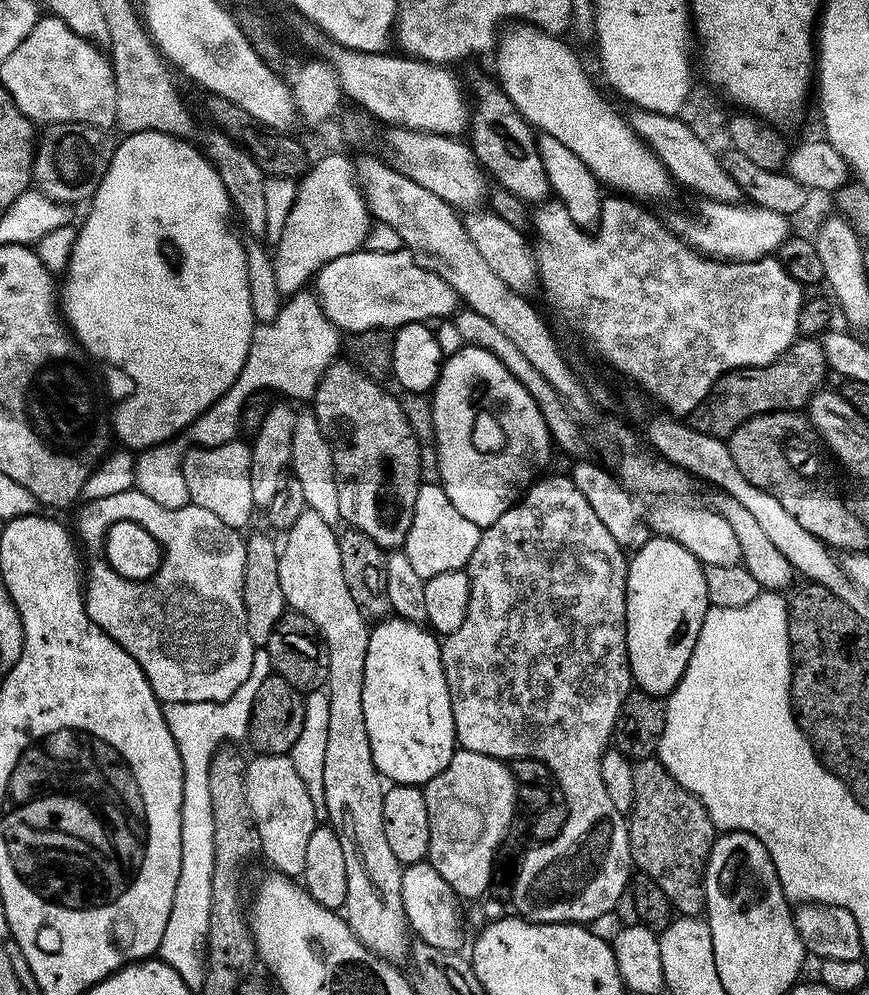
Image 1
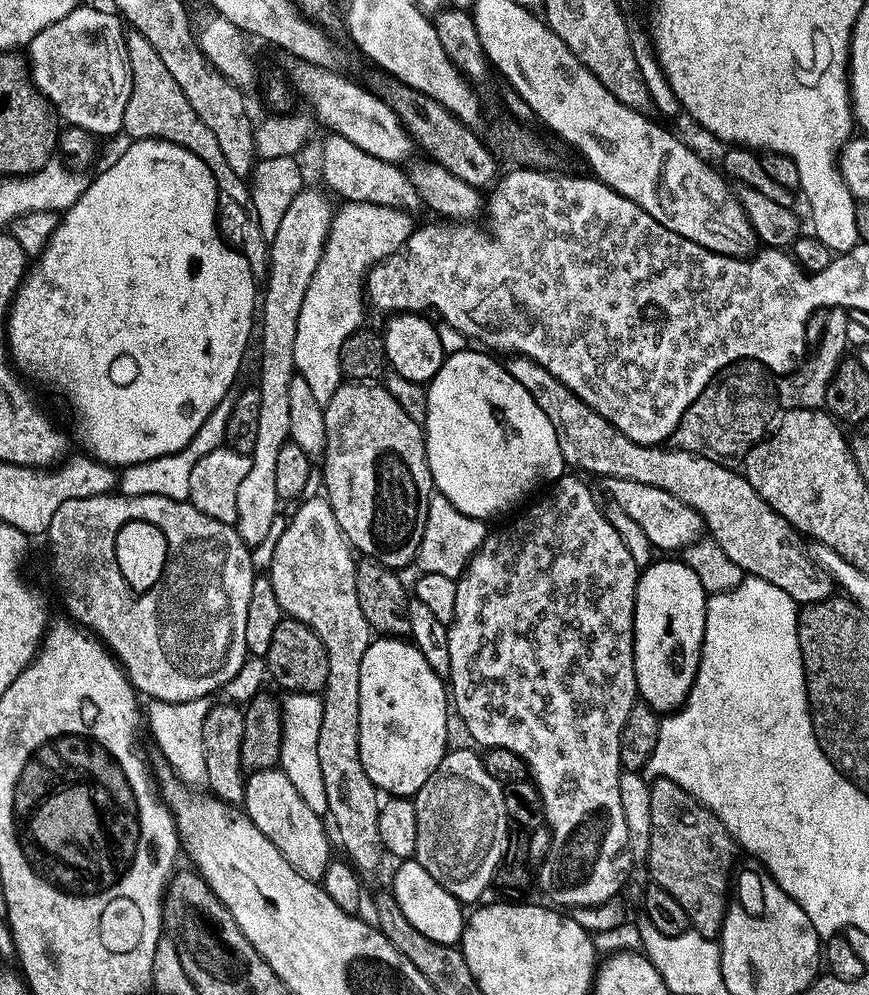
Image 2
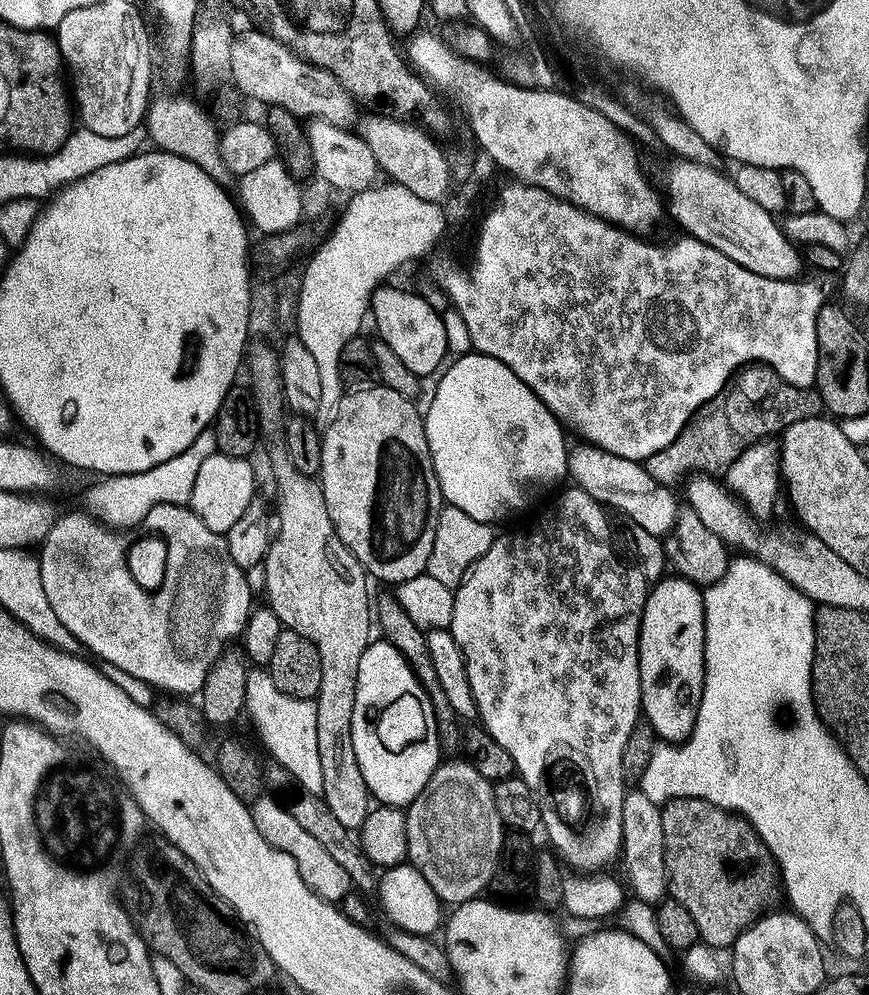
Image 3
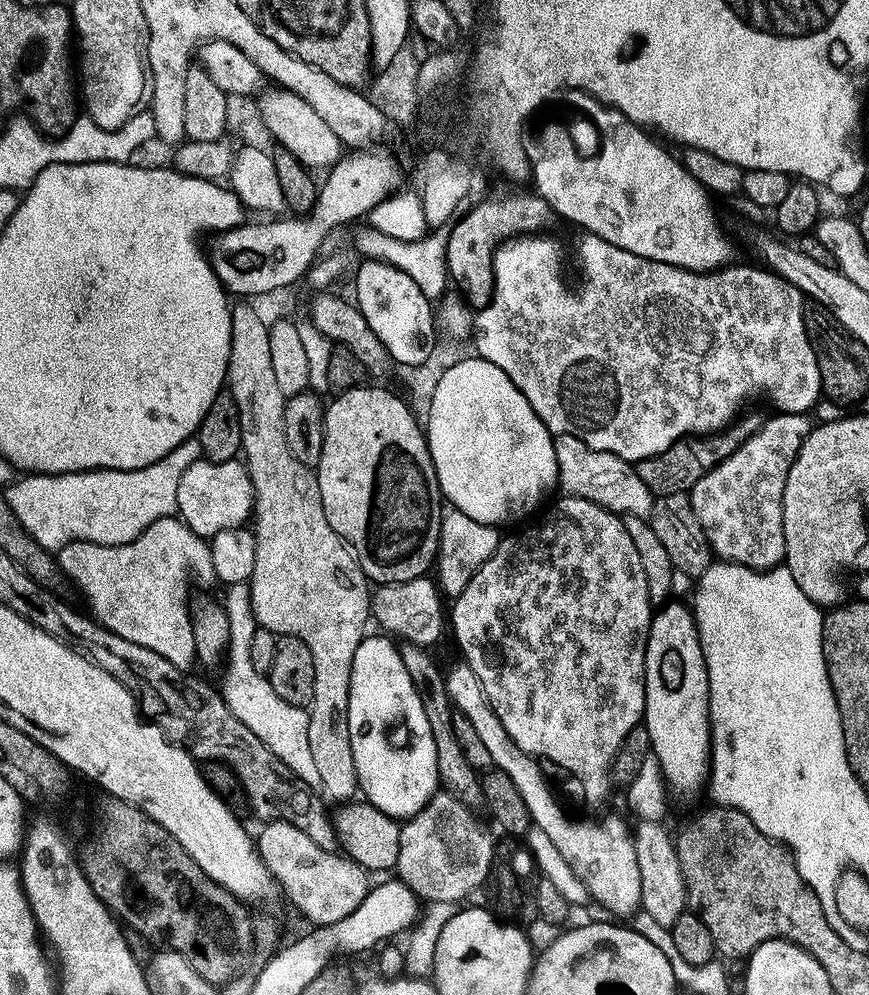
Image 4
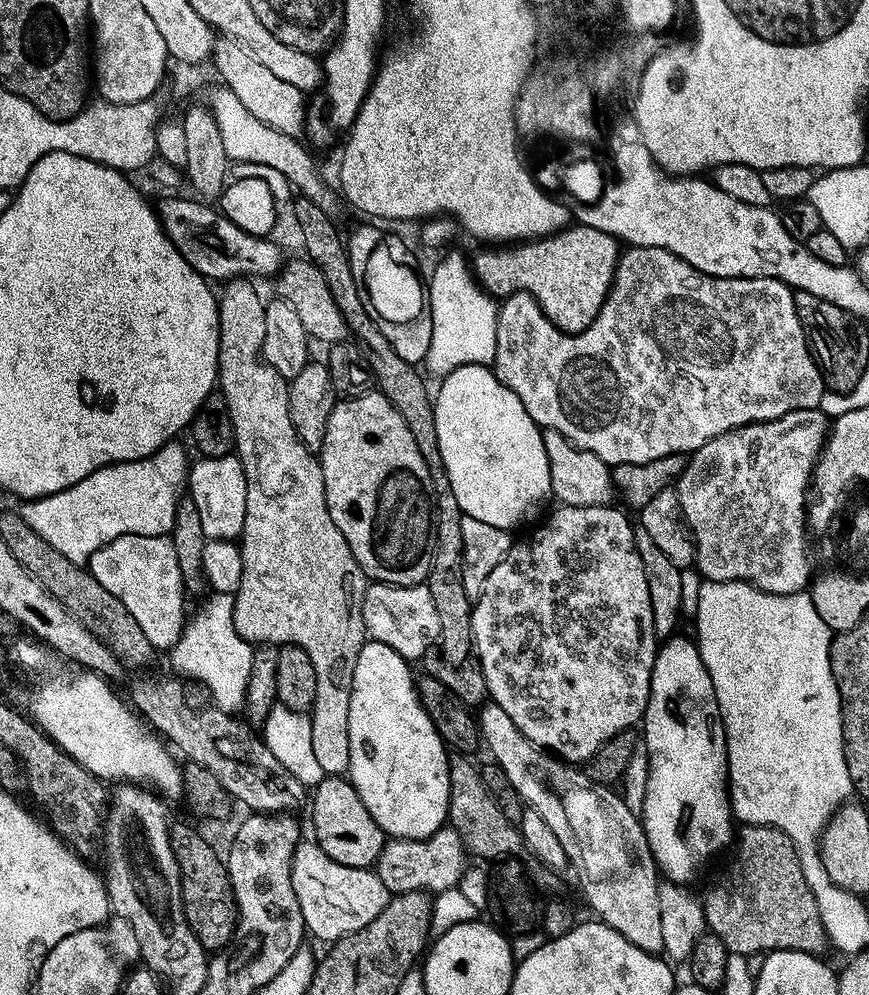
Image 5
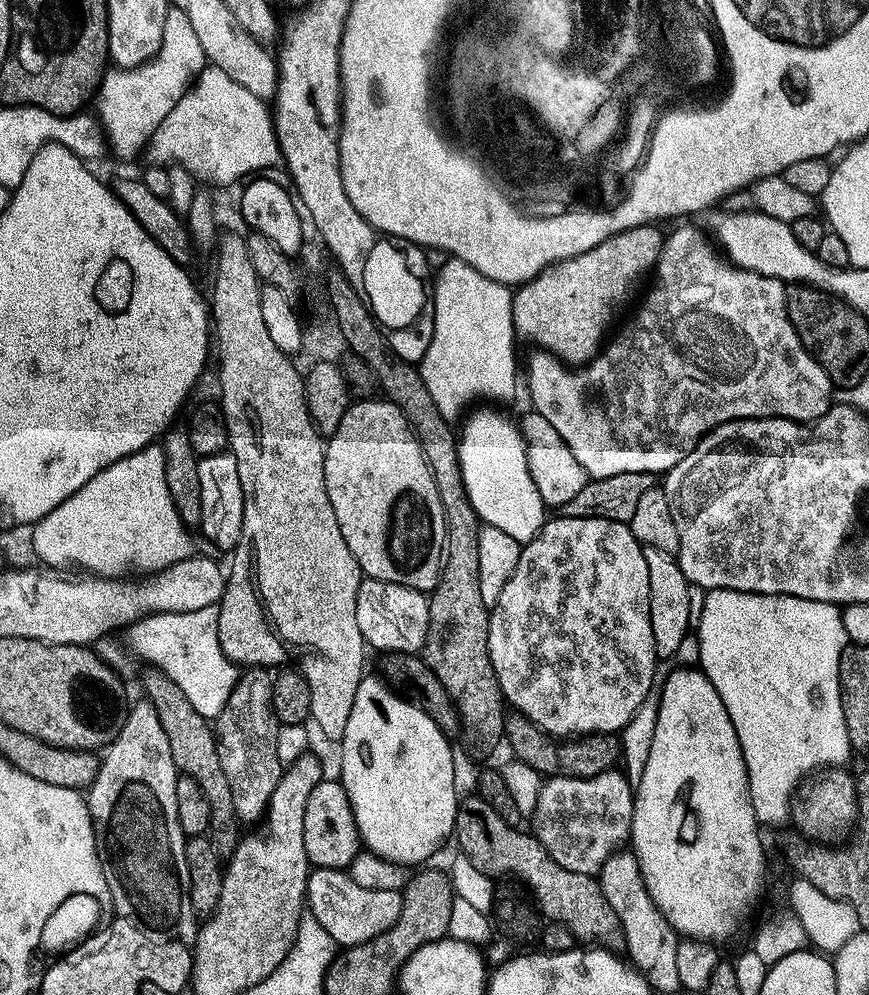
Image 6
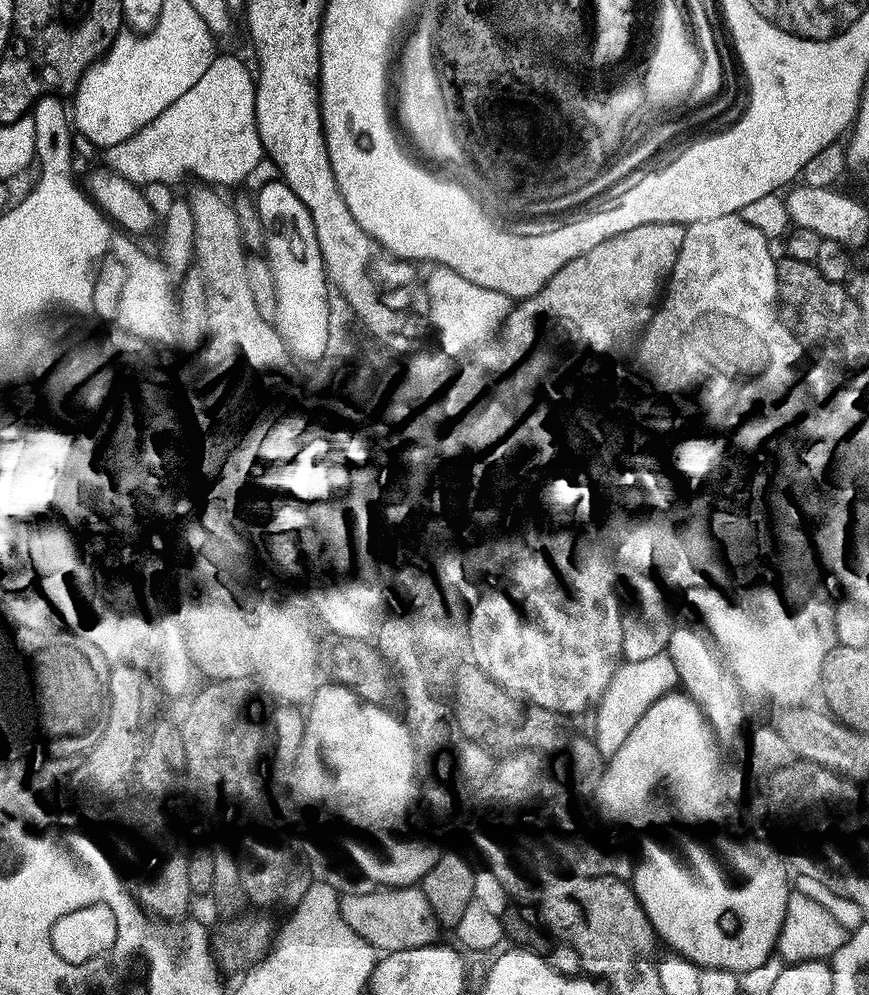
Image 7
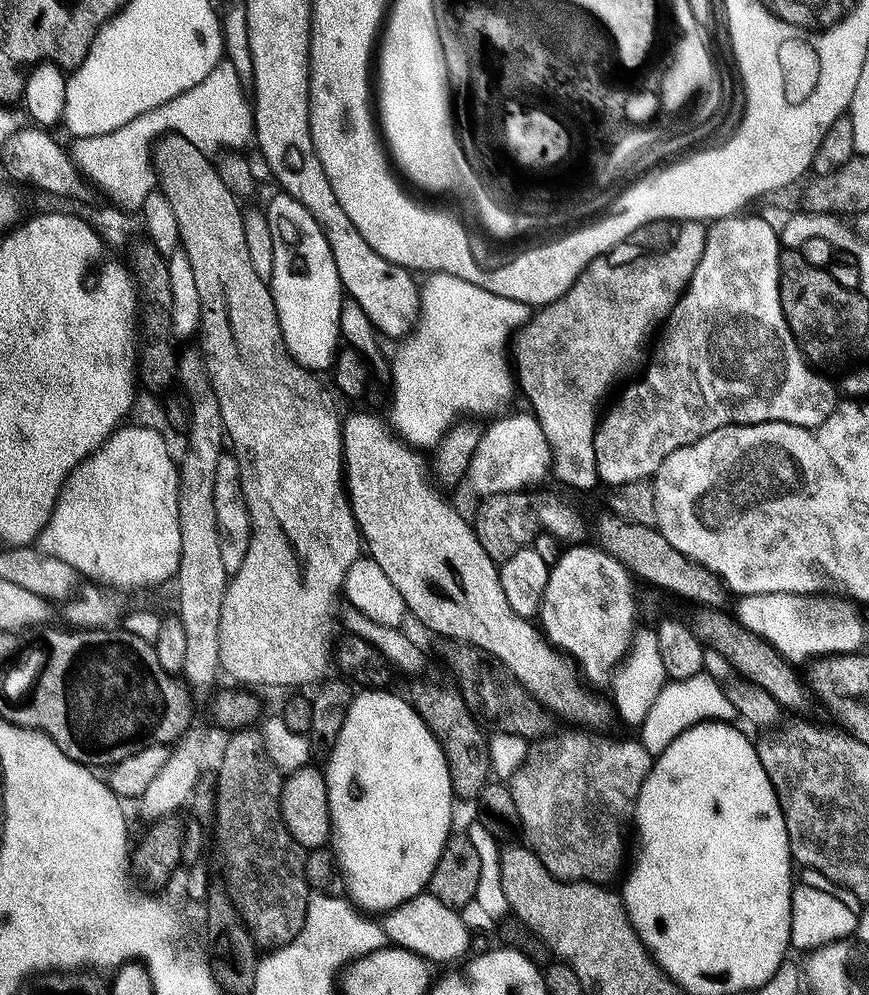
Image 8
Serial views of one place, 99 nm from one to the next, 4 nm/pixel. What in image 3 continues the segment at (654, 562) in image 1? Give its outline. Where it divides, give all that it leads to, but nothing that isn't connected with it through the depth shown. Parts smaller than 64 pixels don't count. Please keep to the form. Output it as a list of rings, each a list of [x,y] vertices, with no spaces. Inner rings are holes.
[[[664,578],[659,583],[651,585],[648,601],[642,614],[642,622],[640,623],[640,706],[643,719],[654,729],[661,741],[679,742],[685,740],[692,733],[694,722],[698,718],[698,706],[702,702],[702,690],[704,689],[704,593],[689,580],[671,579]]]

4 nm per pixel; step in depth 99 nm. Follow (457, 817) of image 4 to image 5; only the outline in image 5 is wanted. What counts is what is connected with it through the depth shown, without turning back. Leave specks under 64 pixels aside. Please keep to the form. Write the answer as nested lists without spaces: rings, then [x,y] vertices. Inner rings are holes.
[[[445,826],[432,836],[422,840],[397,840],[395,838],[385,841],[384,848],[374,865],[374,871],[382,878],[389,895],[426,891],[430,894],[457,887],[468,859],[464,844],[451,826]]]

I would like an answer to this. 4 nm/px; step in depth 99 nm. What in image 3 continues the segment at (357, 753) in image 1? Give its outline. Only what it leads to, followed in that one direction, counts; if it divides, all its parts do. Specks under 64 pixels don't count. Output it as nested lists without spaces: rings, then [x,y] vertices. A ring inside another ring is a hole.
[[[276,446],[272,452],[272,476],[276,479],[276,496],[280,499],[276,512],[274,508],[274,520],[280,525],[277,528],[275,525],[274,539],[269,543],[268,557],[262,565],[264,588],[268,591],[266,604],[274,614],[278,614],[284,628],[294,630],[302,634],[302,638],[314,642],[318,658],[322,658],[322,686],[315,699],[318,710],[318,755],[322,761],[322,798],[326,806],[330,806],[330,814],[334,814],[342,826],[358,830],[366,822],[370,811],[370,793],[366,778],[362,778],[362,770],[358,770],[358,758],[354,758],[352,715],[358,686],[358,662],[370,643],[368,631],[374,628],[370,596],[368,600],[370,580],[350,549],[336,537],[319,483],[313,477],[299,473],[280,446]]]

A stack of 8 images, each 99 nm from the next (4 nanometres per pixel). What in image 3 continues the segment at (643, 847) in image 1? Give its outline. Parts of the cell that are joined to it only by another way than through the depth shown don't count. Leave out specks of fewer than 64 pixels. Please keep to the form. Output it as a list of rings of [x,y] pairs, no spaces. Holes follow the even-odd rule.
[[[702,798],[668,800],[660,813],[668,871],[667,895],[682,902],[693,916],[703,943],[713,950],[731,949],[738,937],[756,923],[765,910],[771,909],[776,899],[781,899],[782,885],[776,861],[744,817]]]

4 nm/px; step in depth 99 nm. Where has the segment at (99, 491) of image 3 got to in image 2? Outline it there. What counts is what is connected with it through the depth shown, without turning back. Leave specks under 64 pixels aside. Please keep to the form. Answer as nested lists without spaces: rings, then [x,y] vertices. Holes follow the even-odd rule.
[[[235,391],[225,394],[222,402],[218,402],[218,406],[214,406],[214,410],[210,410],[210,418],[206,418],[206,422],[202,422],[202,426],[198,426],[198,434],[194,434],[194,438],[190,438],[190,442],[186,442],[186,446],[182,446],[182,450],[178,450],[174,454],[166,454],[162,458],[147,460],[141,464],[127,465],[118,476],[119,491],[125,496],[162,494],[166,498],[188,500],[190,473],[194,470],[198,458],[206,458],[206,454],[210,454],[224,444],[226,421],[230,418],[230,410],[235,401]]]

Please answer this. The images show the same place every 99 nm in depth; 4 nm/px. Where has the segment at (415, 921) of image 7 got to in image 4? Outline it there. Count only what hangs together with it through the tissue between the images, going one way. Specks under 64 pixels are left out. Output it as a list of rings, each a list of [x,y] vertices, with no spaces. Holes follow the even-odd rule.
[[[269,820],[254,843],[273,881],[312,926],[339,922],[354,913],[370,889],[369,873],[340,852],[327,852],[290,822]]]

